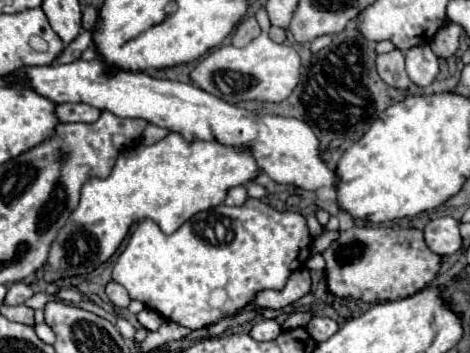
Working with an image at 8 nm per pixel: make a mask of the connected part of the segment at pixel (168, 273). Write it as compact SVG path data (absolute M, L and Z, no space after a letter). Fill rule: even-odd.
M248 197L246 205L240 207L218 205L216 209L202 211L188 219L172 235L164 235L150 219L140 221L112 269L112 281L120 283L132 299L158 311L166 321L174 321L188 329L198 329L212 325L226 315L238 313L256 297L258 291L282 289L288 277L302 267L300 257L306 249L310 257L310 243L312 237L308 233L304 215L296 211L276 211L260 199ZM216 289L222 289L226 295L214 295L210 301L210 295Z

